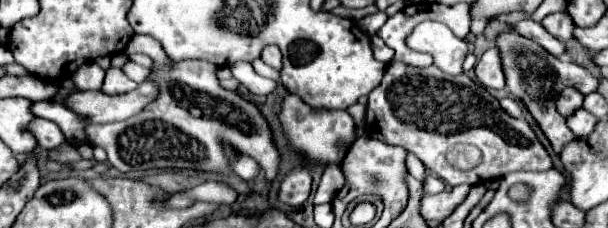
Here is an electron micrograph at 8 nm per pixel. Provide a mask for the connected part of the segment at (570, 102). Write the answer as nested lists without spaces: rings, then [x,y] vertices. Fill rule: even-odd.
[[[566,87],[564,91],[560,91],[560,95],[556,99],[556,109],[564,117],[568,117],[568,115],[572,115],[572,111],[576,111],[582,105],[582,99],[584,99],[584,95],[580,95],[580,91],[576,91],[574,87]]]

